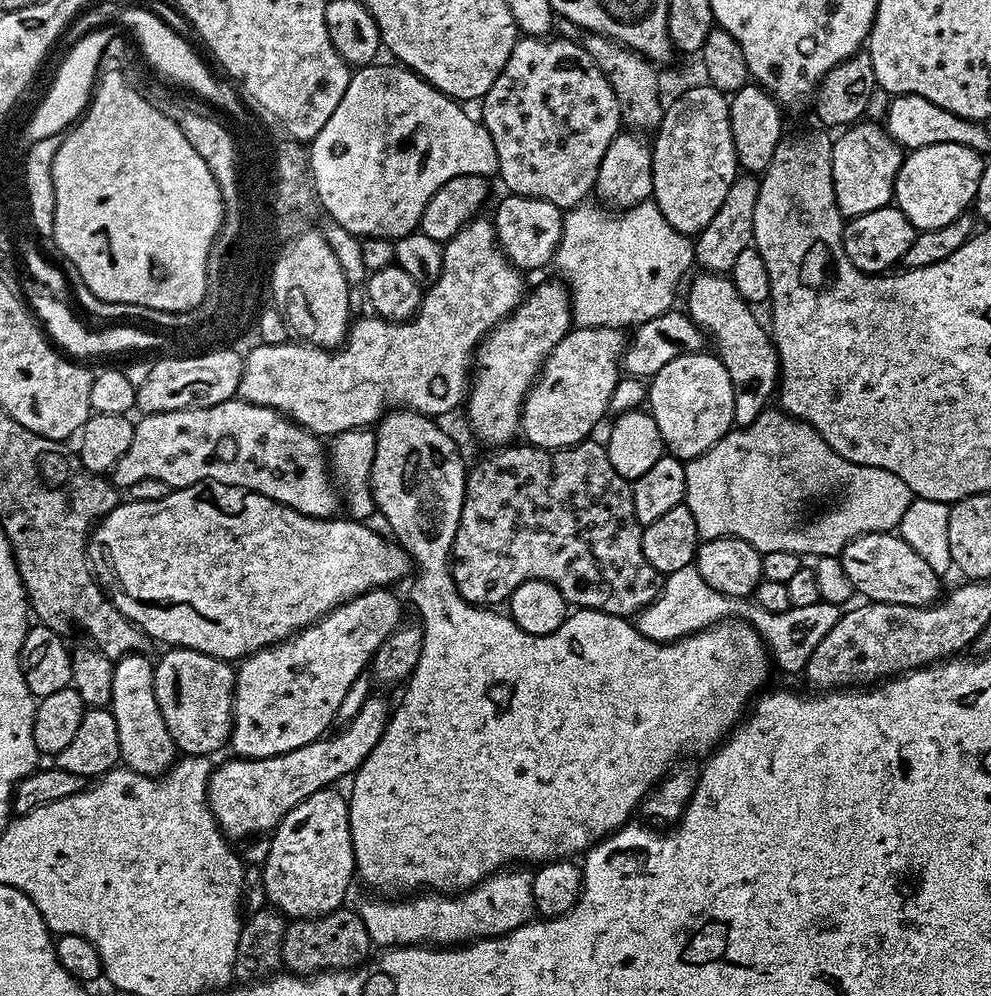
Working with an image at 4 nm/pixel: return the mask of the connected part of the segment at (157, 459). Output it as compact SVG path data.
M233 398L218 406L150 412L139 418L130 450L118 458L110 473L117 489L127 490L142 478L158 478L172 490L213 480L257 492L319 520L341 511L342 496L330 475L321 437L275 408Z

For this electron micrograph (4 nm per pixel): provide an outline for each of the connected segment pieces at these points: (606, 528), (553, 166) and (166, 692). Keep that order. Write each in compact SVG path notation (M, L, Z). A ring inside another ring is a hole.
M589 438L569 448L555 450L535 448L530 443L520 442L515 446L500 446L489 452L492 452L489 456L482 457L473 468L471 465L467 469L468 481L466 482L466 494L462 502L462 518L458 522L458 530L454 534L454 542L452 543L450 557L452 582L460 597L467 604L477 606L503 605L514 594L514 590L518 590L518 586L522 586L522 582L527 580L550 582L550 586L554 586L560 591L564 601L577 609L589 608L595 612L605 612L611 616L625 618L635 617L647 604L658 598L658 594L664 585L664 576L658 570L654 570L654 566L650 566L650 562L646 562L646 554L642 554L642 526L634 514L631 483L622 474L618 474L618 470L614 470L614 466L608 457L607 447L601 441L599 444L596 438Z
M526 35L517 39L502 74L494 78L494 86L482 98L482 123L494 142L494 150L498 150L498 180L508 187L507 191L513 196L538 198L567 210L593 195L596 175L602 158L606 158L606 146L620 135L622 121L618 98L614 98L614 90L610 90L610 82L606 82L602 70L584 51L583 43L552 39Z
M169 647L165 652L168 653L154 664L154 694L158 698L158 710L162 710L162 718L166 718L166 730L170 730L170 738L174 738L184 756L211 757L212 752L229 743L232 734L232 697L236 695L233 665L189 648Z

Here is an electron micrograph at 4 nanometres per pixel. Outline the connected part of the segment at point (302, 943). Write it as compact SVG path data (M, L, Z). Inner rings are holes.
M348 906L335 908L325 916L311 916L308 920L293 919L284 929L282 938L283 967L289 973L297 976L314 976L318 972L338 972L341 970L352 970L365 963L373 951L374 945L370 934L366 934L366 922L362 922L359 911L348 909Z

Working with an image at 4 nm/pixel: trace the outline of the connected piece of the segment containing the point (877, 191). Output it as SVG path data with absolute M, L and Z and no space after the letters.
M857 122L843 129L832 141L834 194L840 215L845 218L861 216L893 203L896 175L906 155L905 149L896 143L887 128L879 123L864 123Z

